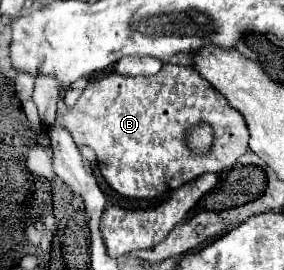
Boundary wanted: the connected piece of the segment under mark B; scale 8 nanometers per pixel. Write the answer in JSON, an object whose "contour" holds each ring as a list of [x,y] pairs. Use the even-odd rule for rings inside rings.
{"contour":[[[166,63],[152,77],[124,77],[118,73],[110,73],[98,81],[90,81],[72,107],[62,109],[60,103],[54,125],[64,127],[72,135],[76,145],[86,145],[94,149],[98,155],[100,173],[108,181],[108,185],[120,195],[132,199],[160,197],[162,193],[172,191],[202,173],[220,173],[231,169],[238,157],[248,151],[248,127],[244,123],[244,117],[236,109],[232,109],[224,95],[220,95],[192,67],[180,67],[170,63]],[[200,121],[210,123],[216,135],[214,147],[206,157],[196,157],[184,147],[184,131]]]}

